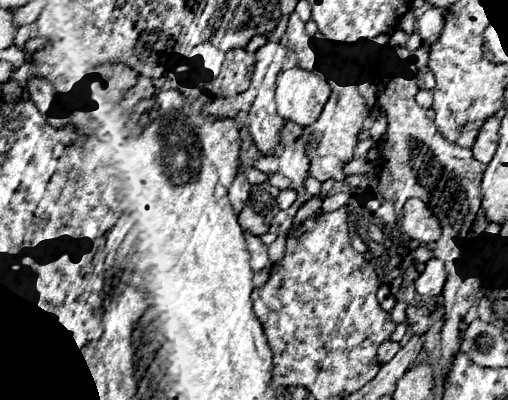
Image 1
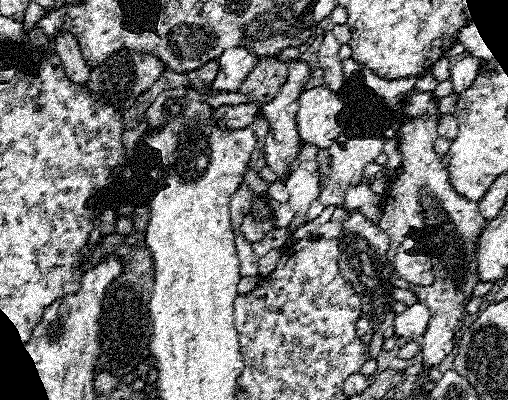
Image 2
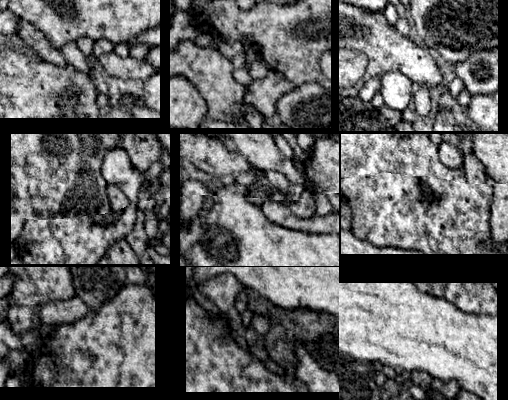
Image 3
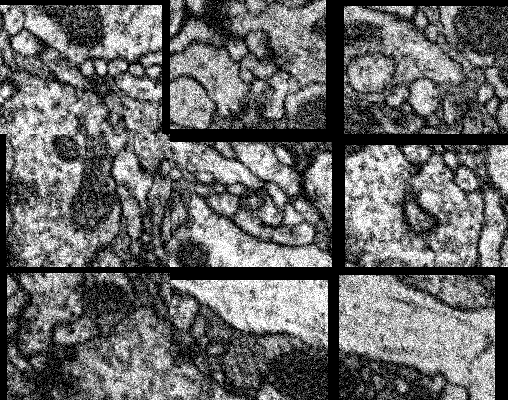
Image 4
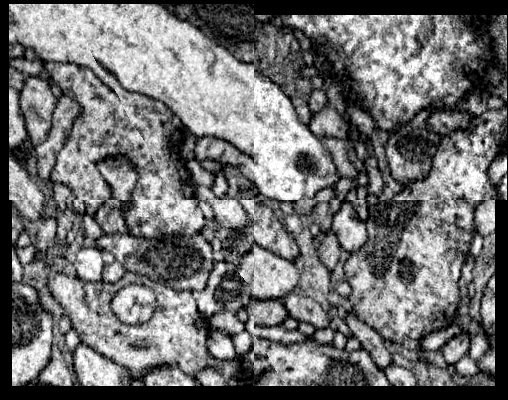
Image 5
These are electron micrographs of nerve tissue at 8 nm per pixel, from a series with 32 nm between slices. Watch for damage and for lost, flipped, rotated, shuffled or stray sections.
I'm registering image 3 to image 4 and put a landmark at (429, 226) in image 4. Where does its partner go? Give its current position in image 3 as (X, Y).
(439, 201)

